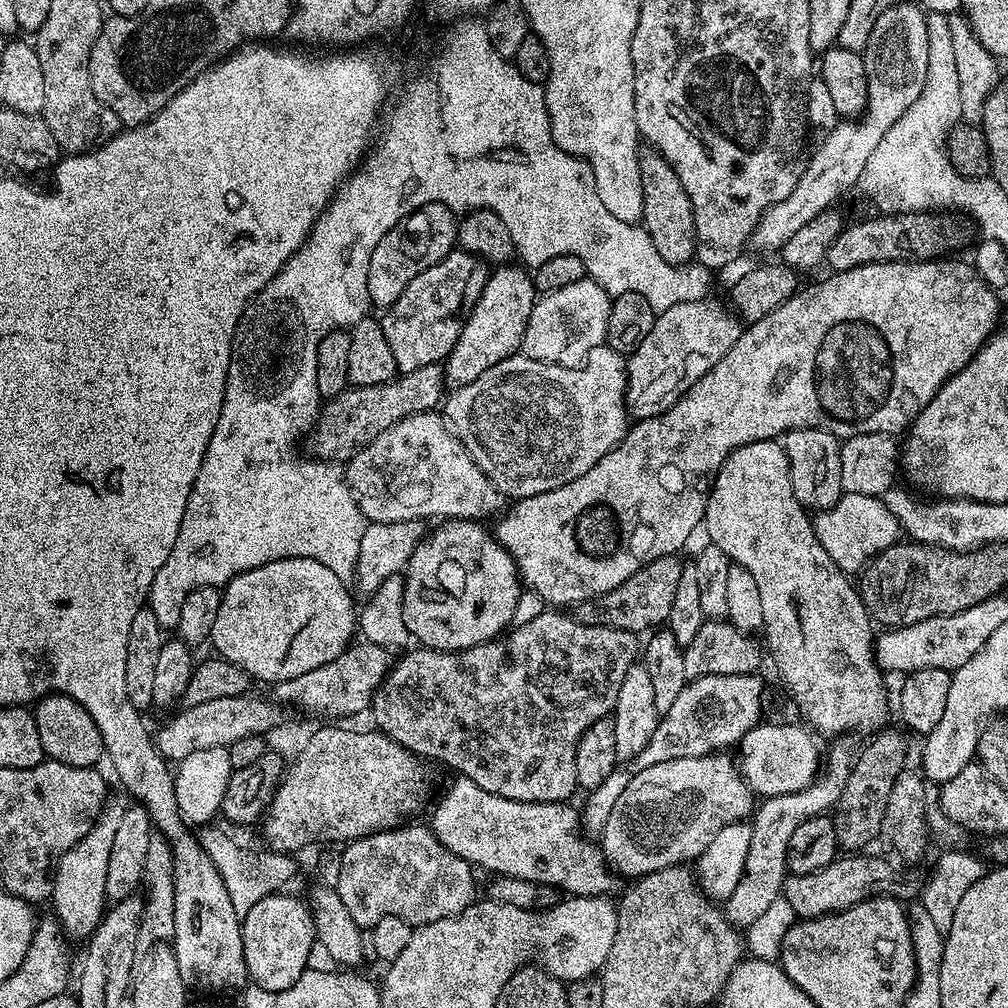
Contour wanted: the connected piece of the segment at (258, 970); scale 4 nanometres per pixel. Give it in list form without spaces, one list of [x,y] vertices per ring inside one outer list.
[[[273,894],[254,902],[240,925],[248,977],[255,987],[271,992],[289,989],[307,971],[312,944],[317,943],[311,907],[296,896],[284,895]]]

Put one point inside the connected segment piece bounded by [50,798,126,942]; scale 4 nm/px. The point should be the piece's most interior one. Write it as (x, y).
(79, 897)

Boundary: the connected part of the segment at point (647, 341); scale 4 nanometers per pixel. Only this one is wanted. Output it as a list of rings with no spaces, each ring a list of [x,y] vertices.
[[[712,299],[678,302],[678,306],[670,306],[670,310],[659,313],[650,334],[646,334],[646,338],[642,338],[639,346],[627,357],[628,389],[624,395],[624,406],[633,421],[657,416],[674,406],[674,402],[678,402],[678,398],[688,392],[694,382],[698,382],[698,378],[705,376],[717,362],[726,358],[730,346],[738,342],[742,331],[741,321],[727,307],[724,309]]]

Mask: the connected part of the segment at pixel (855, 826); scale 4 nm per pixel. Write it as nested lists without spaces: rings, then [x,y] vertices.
[[[892,726],[885,727],[883,730],[875,733],[872,740],[855,757],[852,763],[852,773],[848,779],[846,790],[842,798],[837,802],[832,816],[832,825],[836,831],[836,843],[844,850],[864,850],[868,843],[875,836],[879,837],[882,833],[882,822],[886,818],[886,798],[890,798],[890,790],[898,778],[900,772],[905,771],[906,764],[904,759],[908,756],[908,744],[904,741],[904,736],[900,732],[895,732]]]

